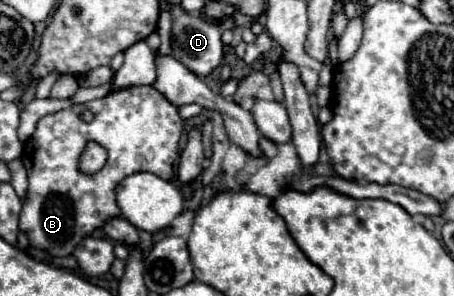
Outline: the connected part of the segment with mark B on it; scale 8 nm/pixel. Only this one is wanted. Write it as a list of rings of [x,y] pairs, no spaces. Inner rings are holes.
[[[133,86],[117,92],[109,92],[101,100],[93,100],[87,104],[77,104],[67,110],[43,116],[37,122],[35,134],[25,142],[21,160],[29,174],[29,200],[23,202],[19,228],[27,234],[29,244],[41,248],[53,256],[69,256],[75,246],[89,236],[95,228],[101,228],[109,218],[121,216],[121,210],[115,202],[115,186],[125,176],[133,172],[151,172],[163,180],[171,180],[175,176],[175,162],[179,156],[179,140],[181,140],[181,118],[177,108],[169,104],[153,86]],[[89,110],[93,112],[93,120],[85,122],[81,114]],[[87,140],[95,140],[107,148],[109,158],[101,172],[87,176],[77,170],[79,154],[85,148]]]

